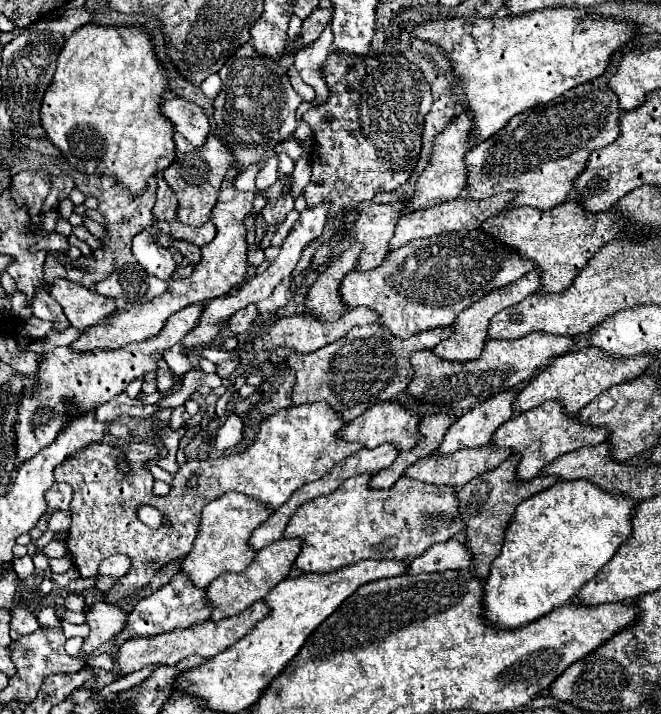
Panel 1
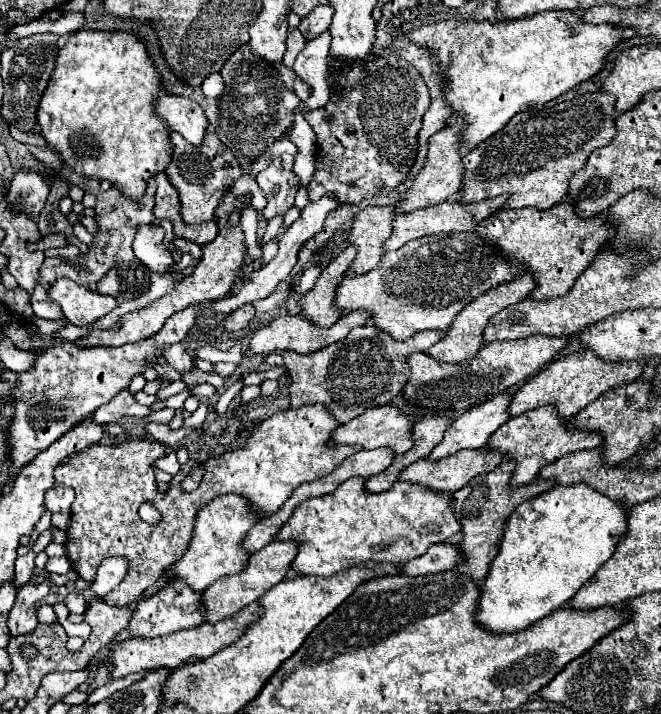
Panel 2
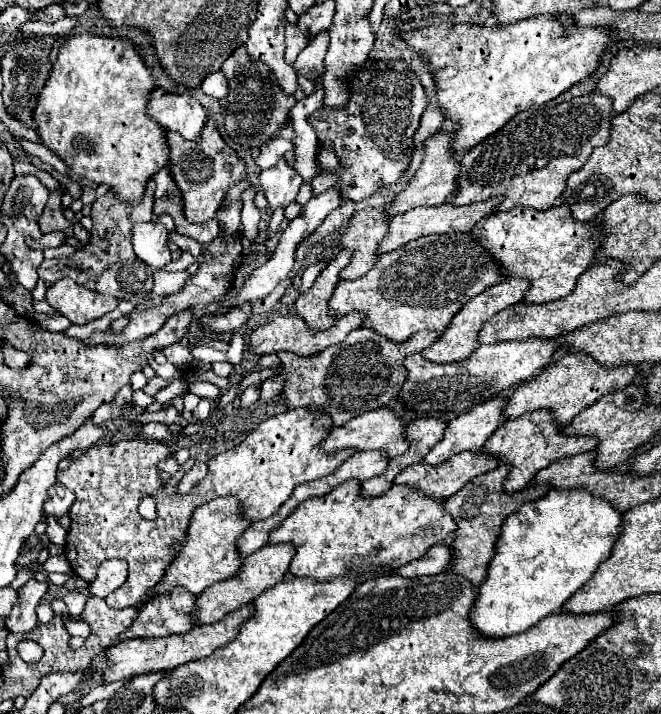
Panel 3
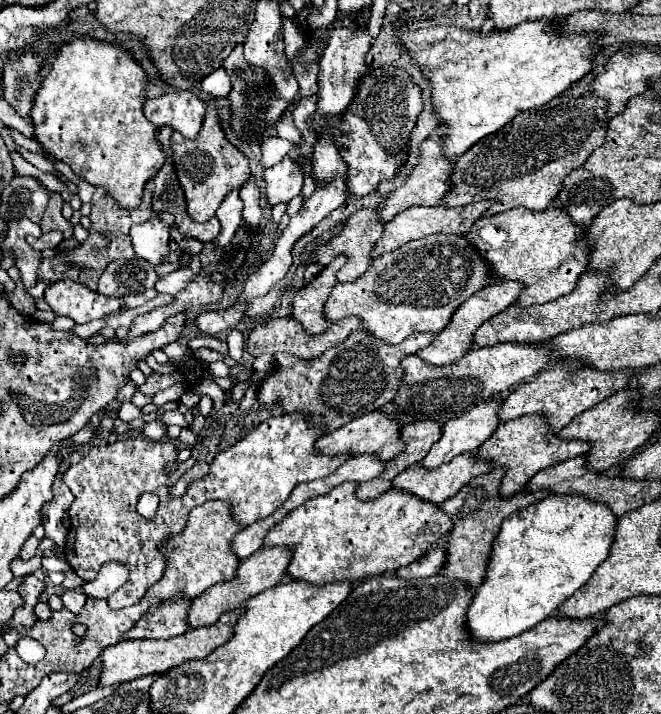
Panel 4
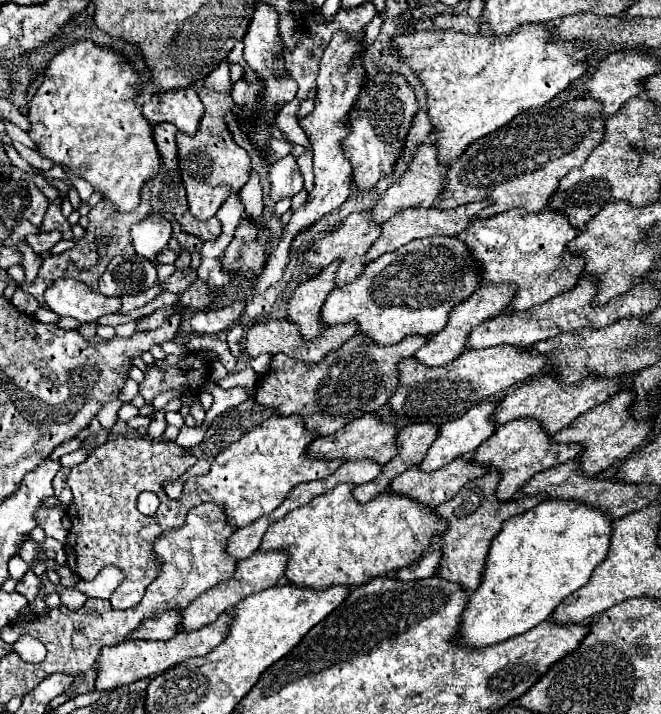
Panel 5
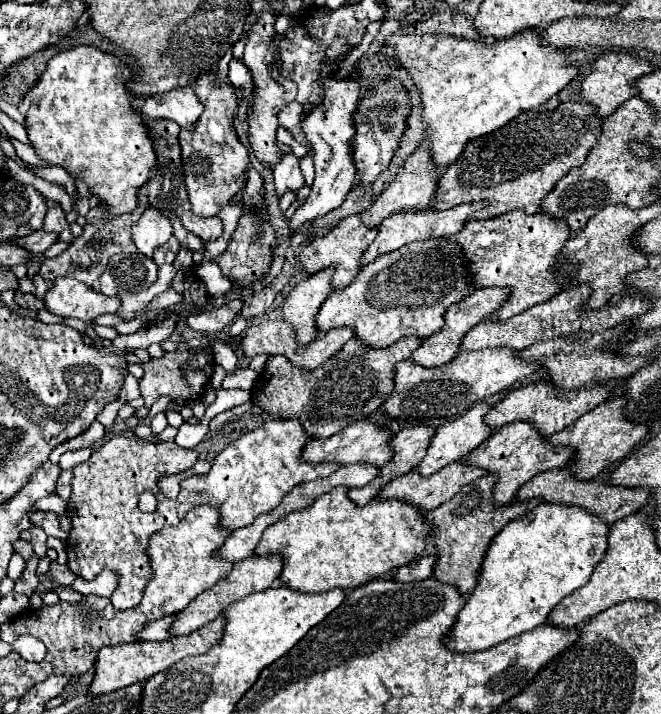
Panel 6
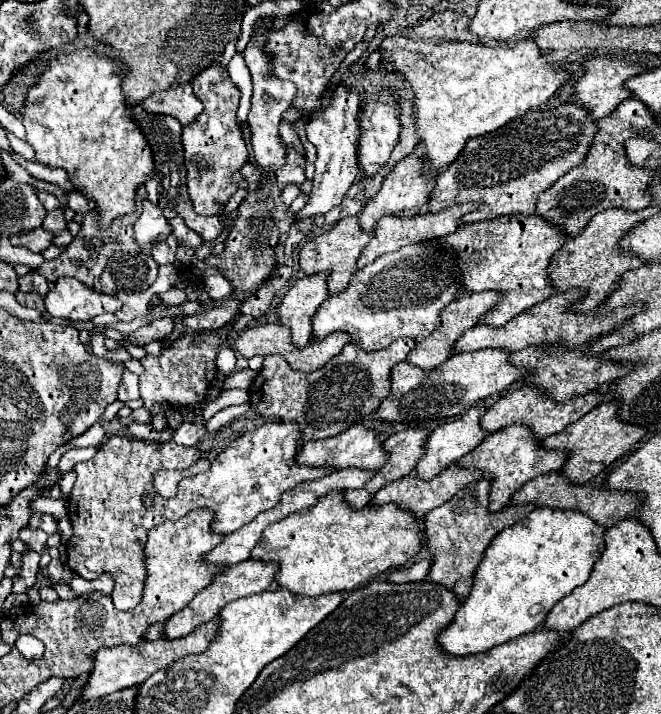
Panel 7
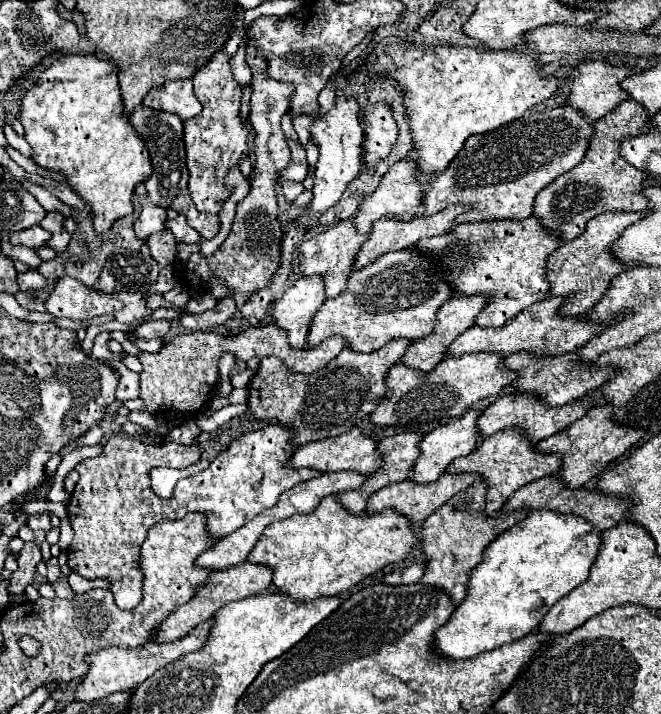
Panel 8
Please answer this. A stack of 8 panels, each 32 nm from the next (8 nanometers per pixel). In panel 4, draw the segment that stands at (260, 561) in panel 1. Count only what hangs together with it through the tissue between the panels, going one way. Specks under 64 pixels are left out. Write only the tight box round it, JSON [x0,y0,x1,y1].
[188,546,292,628]

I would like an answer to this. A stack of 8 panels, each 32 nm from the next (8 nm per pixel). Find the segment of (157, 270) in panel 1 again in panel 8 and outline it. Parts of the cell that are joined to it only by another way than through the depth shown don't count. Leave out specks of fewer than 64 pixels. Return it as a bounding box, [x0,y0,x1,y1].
[134,196,168,242]

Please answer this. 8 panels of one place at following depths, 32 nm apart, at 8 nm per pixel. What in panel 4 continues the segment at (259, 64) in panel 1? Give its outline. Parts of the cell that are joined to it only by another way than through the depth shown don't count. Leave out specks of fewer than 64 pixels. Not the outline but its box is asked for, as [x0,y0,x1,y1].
[224,46,294,144]

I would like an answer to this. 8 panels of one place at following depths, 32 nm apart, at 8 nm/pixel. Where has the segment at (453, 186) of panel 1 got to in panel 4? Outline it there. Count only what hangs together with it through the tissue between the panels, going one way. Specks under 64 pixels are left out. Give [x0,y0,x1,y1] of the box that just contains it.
[378,136,454,222]

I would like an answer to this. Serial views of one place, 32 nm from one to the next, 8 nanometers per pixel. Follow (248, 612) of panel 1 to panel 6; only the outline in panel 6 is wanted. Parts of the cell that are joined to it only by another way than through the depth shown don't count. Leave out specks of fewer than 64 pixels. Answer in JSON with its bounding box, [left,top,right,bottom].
[90,616,224,696]

